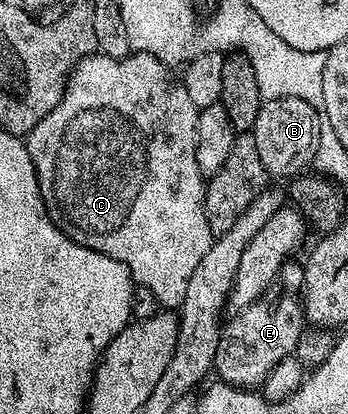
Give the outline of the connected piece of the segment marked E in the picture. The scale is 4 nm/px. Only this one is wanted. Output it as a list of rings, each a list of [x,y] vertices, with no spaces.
[[[297,262],[284,264],[279,275],[275,277],[275,283],[263,293],[261,298],[254,300],[249,306],[238,309],[231,321],[228,319],[222,325],[219,334],[219,345],[215,355],[214,371],[219,372],[218,379],[224,384],[231,384],[234,388],[245,388],[255,390],[262,385],[263,380],[286,356],[292,355],[297,346],[297,338],[301,338],[305,327],[303,315],[303,301],[301,293],[303,290],[303,264]]]

